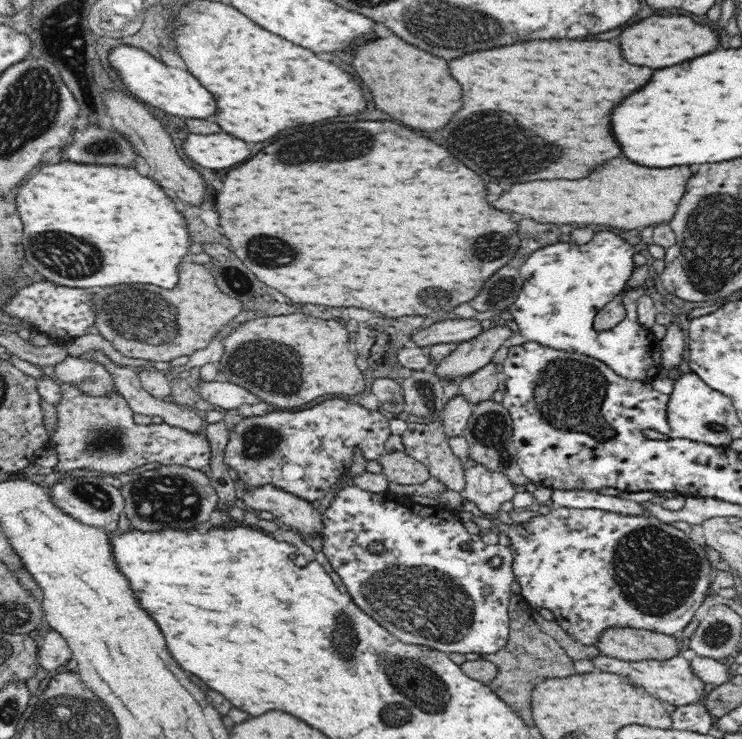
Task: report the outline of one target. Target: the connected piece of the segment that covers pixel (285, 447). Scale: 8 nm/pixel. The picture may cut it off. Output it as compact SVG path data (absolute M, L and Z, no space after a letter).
M329 397L311 408L296 412L273 410L262 416L244 417L230 431L229 442L224 448L224 465L238 473L239 485L257 487L270 483L311 503L322 499L331 486L342 478L342 474L350 470L356 449L362 451L367 461L376 461L385 452L384 444L390 434L388 418L379 411L366 409L359 403L351 404L351 401Z

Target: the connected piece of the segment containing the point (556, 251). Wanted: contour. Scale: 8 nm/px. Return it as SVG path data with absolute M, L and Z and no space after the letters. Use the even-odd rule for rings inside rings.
M604 230L594 233L588 244L577 246L564 239L546 248L540 248L528 256L520 267L523 286L518 299L506 311L507 316L516 321L519 333L530 342L538 342L556 350L576 351L596 358L610 366L620 377L650 383L656 373L662 369L661 348L648 327L640 324L637 317L637 303L644 295L644 286L628 288L628 280L634 272L634 247L630 246L619 234ZM616 296L622 296L625 302L626 316L616 326L605 331L596 331L592 326L594 316L612 302Z

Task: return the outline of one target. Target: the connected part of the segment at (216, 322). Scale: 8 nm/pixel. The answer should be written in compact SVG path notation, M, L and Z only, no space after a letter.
M183 260L178 266L178 284L165 289L151 284L124 284L92 288L92 306L94 307L94 326L109 340L116 350L128 358L143 358L154 362L170 362L178 356L190 356L196 350L206 348L216 332L222 330L234 316L240 314L242 304L234 298L228 298L216 288L214 278L206 265Z

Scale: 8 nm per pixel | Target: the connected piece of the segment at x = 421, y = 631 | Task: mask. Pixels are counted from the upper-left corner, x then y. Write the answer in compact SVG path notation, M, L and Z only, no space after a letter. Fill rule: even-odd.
M346 485L334 496L330 506L323 514L323 547L328 562L330 562L333 571L338 573L342 582L346 585L347 592L350 593L352 600L366 614L370 615L382 628L385 628L392 637L398 638L399 641L406 642L406 645L423 645L445 653L458 652L468 654L476 652L482 656L484 654L496 654L498 650L502 650L506 646L509 637L509 602L512 596L512 582L515 576L512 570L512 551L509 547L498 544L486 544L479 534L469 534L453 510L444 508L444 506L420 505L412 501L405 495L396 495L386 490L379 493L371 493L362 490L362 487L356 485ZM372 542L380 542L384 545L384 550L380 554L370 552L368 545ZM460 544L469 544L471 551L464 551L460 548ZM494 556L500 556L503 563L499 567L490 567L488 561Z

